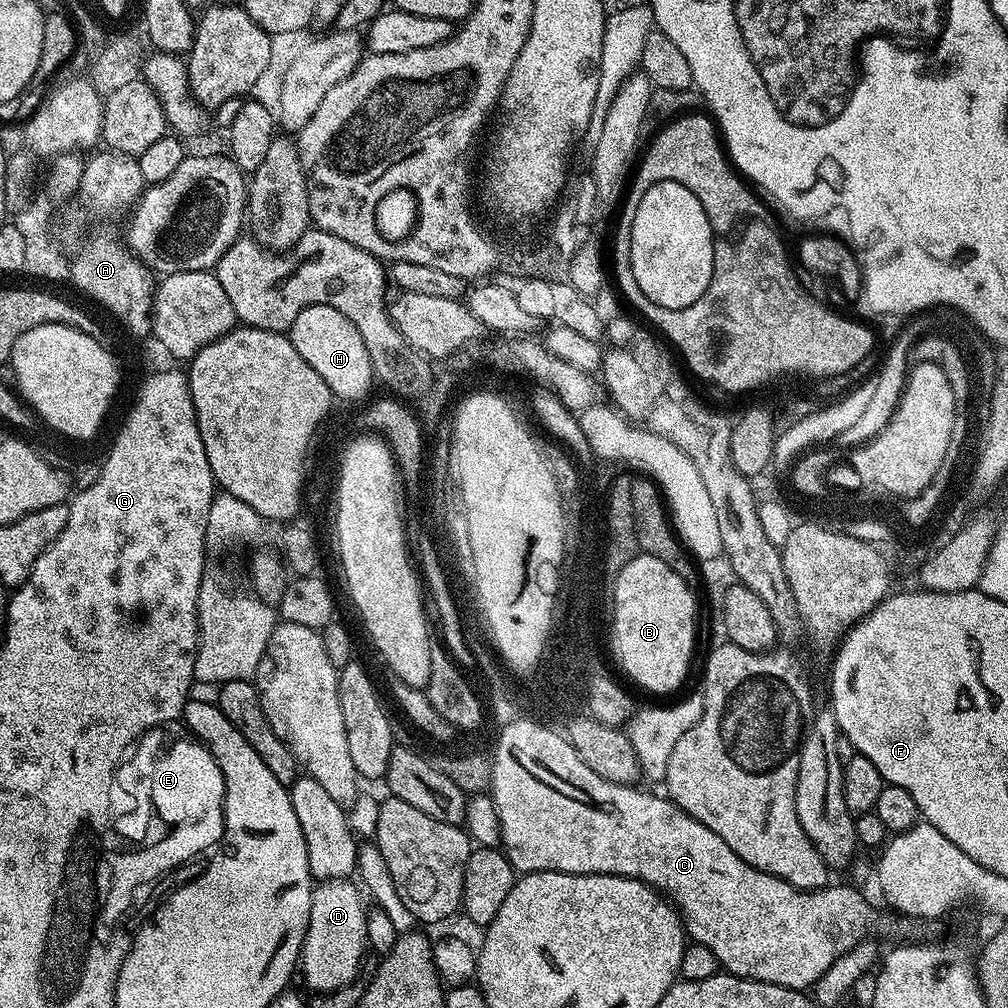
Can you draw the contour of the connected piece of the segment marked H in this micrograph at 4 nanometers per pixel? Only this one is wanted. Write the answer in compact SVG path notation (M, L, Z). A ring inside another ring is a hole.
M306 306L298 318L294 318L292 327L286 333L292 341L294 350L306 358L310 370L326 382L333 397L340 400L360 400L374 385L372 375L372 359L366 350L366 342L362 342L362 334L354 327L354 322L346 318L346 314L334 310L334 306Z

